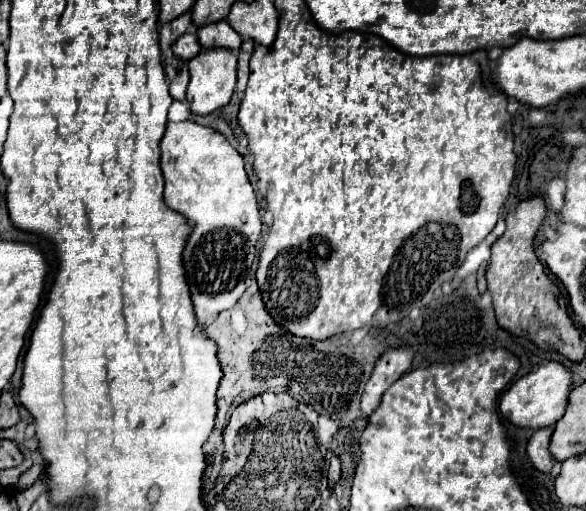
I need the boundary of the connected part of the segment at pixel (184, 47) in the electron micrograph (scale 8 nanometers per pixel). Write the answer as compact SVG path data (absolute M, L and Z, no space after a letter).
M186 32L186 34L182 34L170 48L172 48L172 52L174 52L178 58L190 60L196 52L200 52L200 42L198 42L196 34Z

